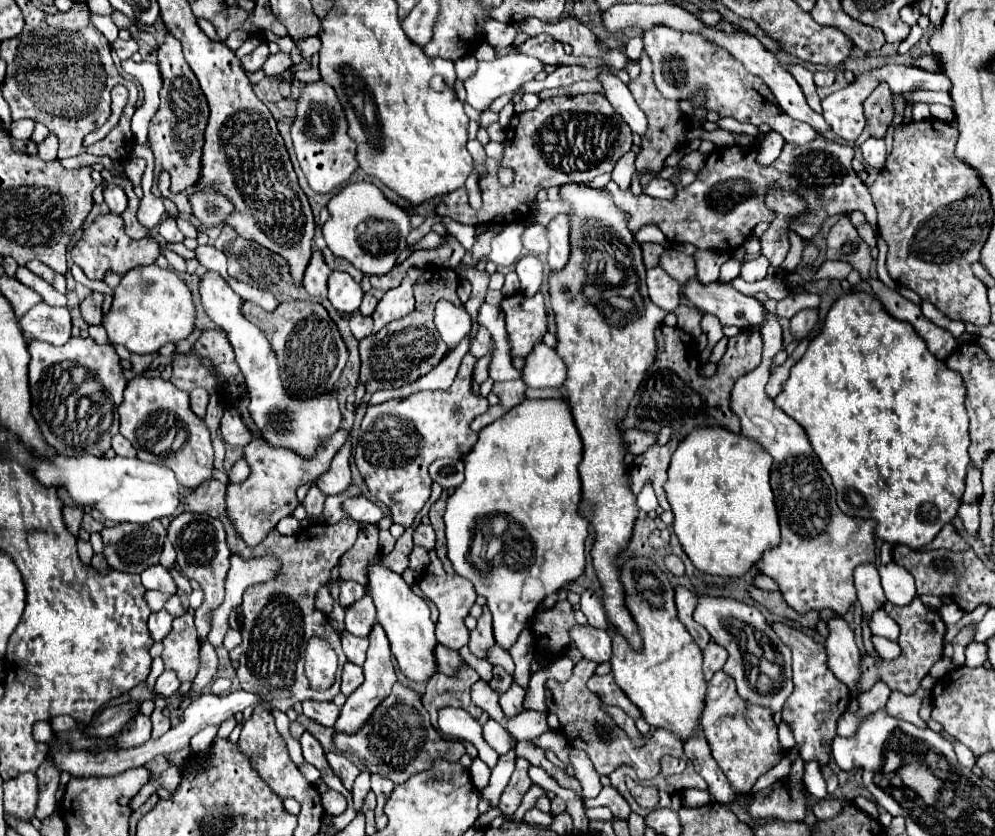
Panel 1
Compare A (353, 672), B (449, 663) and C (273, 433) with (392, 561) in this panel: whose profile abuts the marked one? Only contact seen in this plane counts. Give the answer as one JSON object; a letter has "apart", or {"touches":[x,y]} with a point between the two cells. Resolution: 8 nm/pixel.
{"A":"apart","B":"apart","C":"apart"}

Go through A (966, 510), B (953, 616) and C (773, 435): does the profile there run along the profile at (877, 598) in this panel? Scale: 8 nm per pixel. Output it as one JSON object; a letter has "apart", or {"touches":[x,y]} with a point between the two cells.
{"A":"apart","B":"apart","C":{"touches":[853,579]}}

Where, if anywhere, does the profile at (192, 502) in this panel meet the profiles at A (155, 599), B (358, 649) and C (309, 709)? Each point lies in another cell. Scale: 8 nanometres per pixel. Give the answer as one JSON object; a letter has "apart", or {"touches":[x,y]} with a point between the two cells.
{"A":"apart","B":{"touches":[342,647]},"C":{"touches":[317,701]}}

